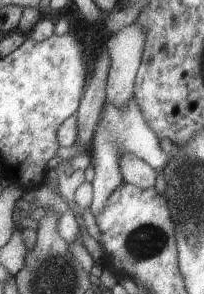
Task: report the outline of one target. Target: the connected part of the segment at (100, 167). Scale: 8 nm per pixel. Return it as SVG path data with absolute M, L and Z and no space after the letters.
M135 97L129 98L127 104L123 108L117 108L110 102L104 104L99 124L95 128L95 136L91 140L88 148L91 154L91 163L95 168L95 180L90 182L92 188L95 190L95 198L93 199L92 206L89 207L93 216L99 214L107 204L107 198L119 188L119 185L124 182L123 173L119 168L119 160L125 154L133 154L139 156L141 160L145 160L149 166L160 171L165 168L165 164L169 162L170 155L166 153L160 145L160 140L155 136L155 132L151 130L149 123L143 118Z

